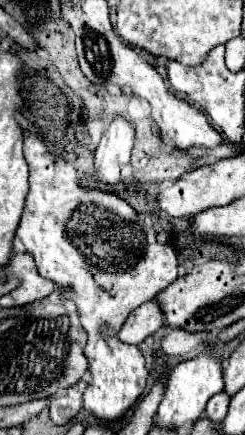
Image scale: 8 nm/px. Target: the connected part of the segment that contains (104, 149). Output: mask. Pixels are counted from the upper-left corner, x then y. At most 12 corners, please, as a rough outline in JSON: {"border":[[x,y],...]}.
{"border":[[116,118],[94,156],[100,184],[121,180],[131,163],[134,128]]}

